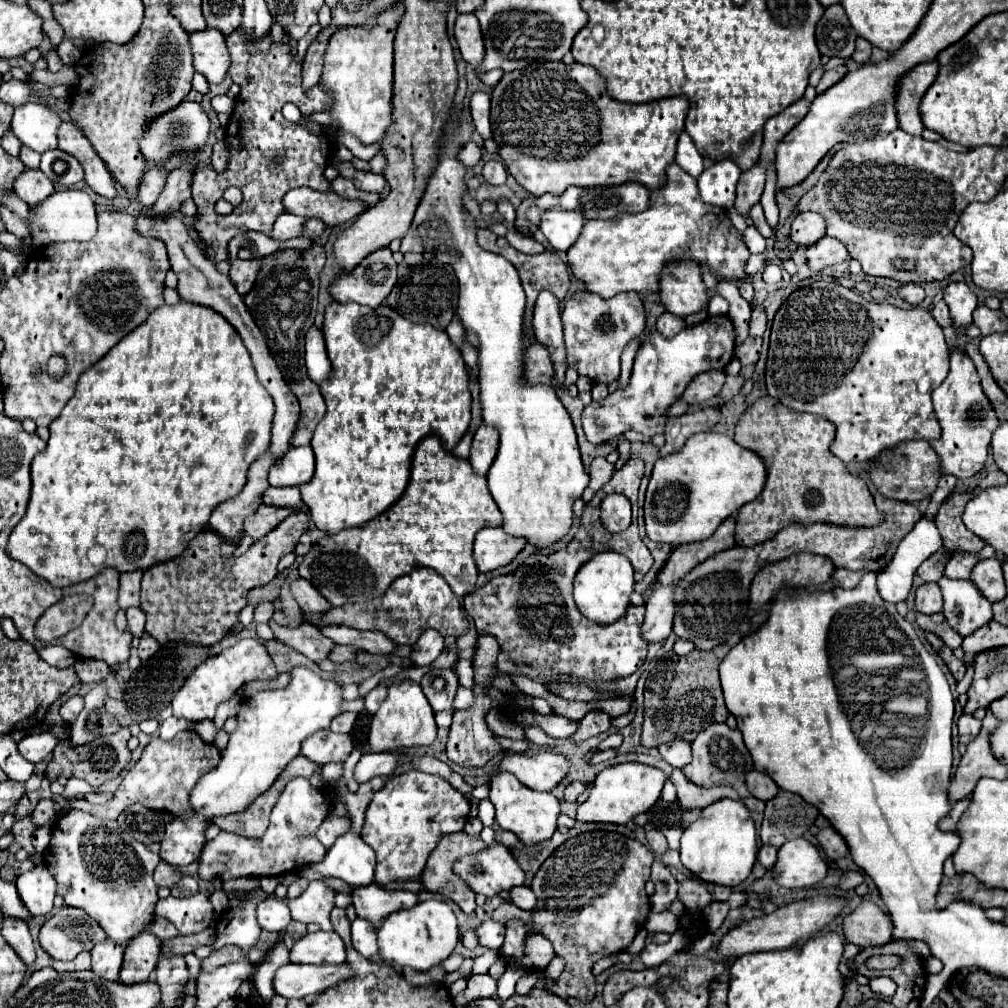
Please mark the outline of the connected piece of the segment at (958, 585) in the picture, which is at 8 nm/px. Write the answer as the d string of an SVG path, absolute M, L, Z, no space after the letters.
M938 580L944 596L944 616L958 634L968 636L992 620L992 602L980 596L980 590L970 580Z

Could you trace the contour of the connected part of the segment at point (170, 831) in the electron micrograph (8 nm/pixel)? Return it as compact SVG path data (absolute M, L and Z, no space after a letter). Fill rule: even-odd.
M306 666L292 668L290 684L286 688L262 690L250 696L236 716L238 728L230 734L218 768L208 772L208 776L202 776L190 794L190 804L196 816L166 824L166 836L160 842L160 858L170 866L188 866L194 862L206 842L204 828L210 820L214 816L226 816L248 808L256 796L274 784L284 770L284 764L300 752L300 742L314 732L328 728L332 718L342 714L342 704L342 684L322 678Z

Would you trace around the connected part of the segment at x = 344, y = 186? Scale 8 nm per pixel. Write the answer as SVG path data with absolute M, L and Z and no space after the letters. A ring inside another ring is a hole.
M338 176L338 178L332 182L332 190L334 190L338 196L344 196L344 198L348 198L348 200L360 200L360 202L364 202L364 204L376 204L376 202L380 200L378 194L368 194L368 192L358 190L352 180L342 178L342 176Z

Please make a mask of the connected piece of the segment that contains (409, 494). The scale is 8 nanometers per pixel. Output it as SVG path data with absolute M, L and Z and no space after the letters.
M426 436L414 452L410 482L400 500L394 502L372 522L358 528L346 528L336 536L326 536L320 542L316 542L310 548L310 552L302 556L298 572L332 606L344 606L348 604L348 596L356 594L360 594L360 600L382 596L394 578L404 576L414 568L432 568L450 584L458 598L464 598L474 590L478 578L478 568L472 556L474 536L488 522L502 522L502 514L488 492L486 478L474 474L468 460L456 458L454 454L442 450L438 436Z

